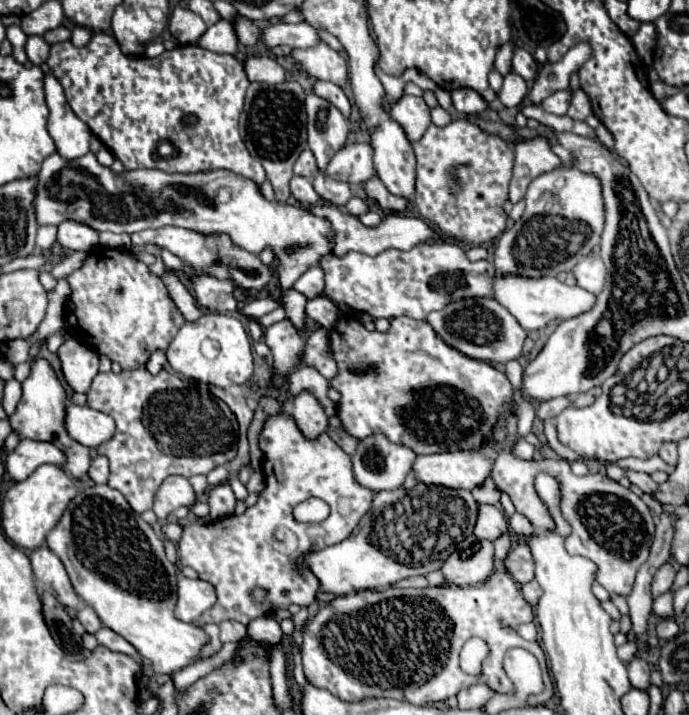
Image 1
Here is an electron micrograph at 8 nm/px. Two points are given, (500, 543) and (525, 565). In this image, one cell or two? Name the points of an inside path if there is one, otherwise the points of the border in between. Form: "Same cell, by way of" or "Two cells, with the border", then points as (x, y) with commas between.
Two cells, with the border (502, 564), (505, 561), (505, 558), (507, 557), (507, 554), (509, 553), (509, 550), (512, 548), (512, 545), (514, 543)

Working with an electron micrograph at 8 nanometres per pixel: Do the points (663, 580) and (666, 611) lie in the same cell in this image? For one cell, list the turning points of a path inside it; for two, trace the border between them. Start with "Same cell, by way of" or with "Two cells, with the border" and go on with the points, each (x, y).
Two cells, with the border (654, 599), (657, 599), (660, 595), (666, 594), (668, 591), (673, 590)

